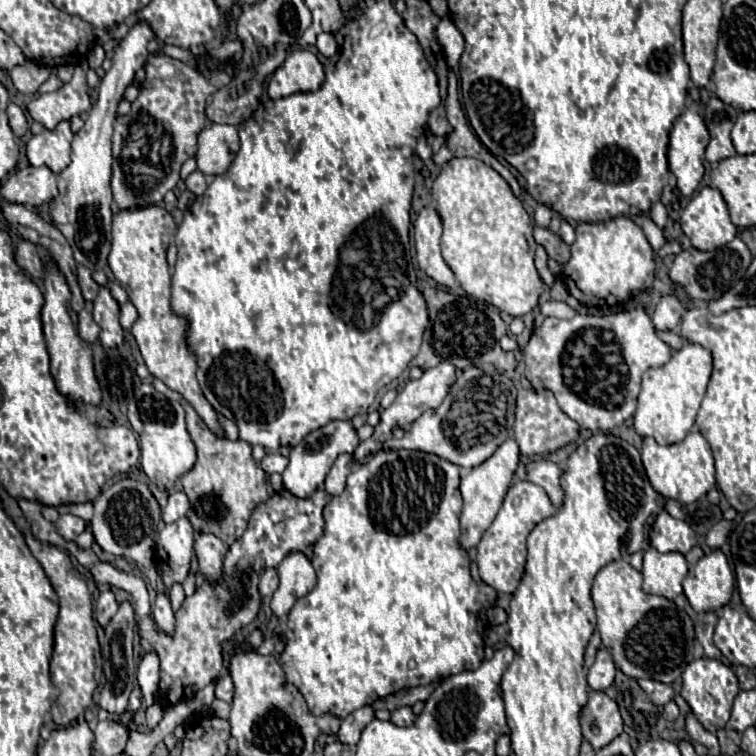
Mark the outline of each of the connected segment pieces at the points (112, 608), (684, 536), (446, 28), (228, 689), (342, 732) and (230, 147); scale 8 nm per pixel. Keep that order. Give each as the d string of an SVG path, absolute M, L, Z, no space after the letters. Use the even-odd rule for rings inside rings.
M104 590L100 594L100 598L98 598L98 604L96 604L96 620L98 620L98 624L104 628L110 622L110 618L114 616L116 610L118 610L118 602L116 602L114 594L110 590Z
M664 510L658 514L658 518L652 526L650 544L658 552L686 554L692 546L696 546L696 534L684 520L676 520Z
M444 16L440 20L440 24L436 26L436 36L438 36L438 42L442 44L442 48L446 52L448 66L454 68L460 60L462 50L464 50L464 36L458 32L458 28L450 20L450 16Z
M224 676L218 680L216 684L216 698L224 700L224 702L232 702L232 696L234 696L234 682L230 676Z
M364 706L356 712L352 712L350 716L346 716L342 720L342 726L338 730L338 740L344 744L356 744L360 740L362 730L374 720L374 708L372 706Z
M212 124L200 132L197 146L197 169L206 176L224 174L240 148L238 130L230 124Z

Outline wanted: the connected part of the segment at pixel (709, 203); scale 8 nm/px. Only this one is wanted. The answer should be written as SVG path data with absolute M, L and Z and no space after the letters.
M704 186L680 212L680 224L692 246L698 250L714 250L728 244L736 236L736 226L730 220L728 206L722 194Z

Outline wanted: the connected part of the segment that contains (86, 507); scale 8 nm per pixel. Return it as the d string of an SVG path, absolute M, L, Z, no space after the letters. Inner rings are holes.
M91 502L72 504L71 513L89 523L93 517L93 504Z

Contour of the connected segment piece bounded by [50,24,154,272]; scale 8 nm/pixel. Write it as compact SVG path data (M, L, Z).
M134 24L114 52L112 68L100 80L98 100L92 106L86 124L74 134L72 162L58 174L58 198L52 202L50 216L54 226L64 234L74 250L78 264L88 270L104 270L110 252L110 222L112 222L113 194L110 190L112 178L112 124L116 118L116 106L124 98L124 90L132 84L134 74L148 60L148 42L154 32L146 24Z

